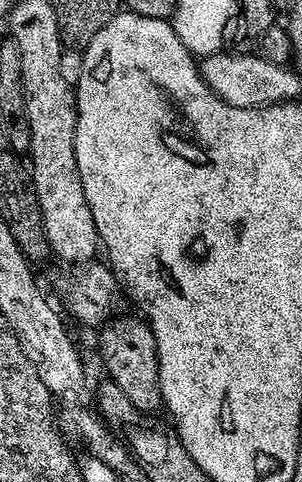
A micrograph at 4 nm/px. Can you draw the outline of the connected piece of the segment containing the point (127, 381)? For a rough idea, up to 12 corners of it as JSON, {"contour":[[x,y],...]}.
{"contour":[[110,320],[101,361],[135,407],[162,408],[155,335],[144,320]]}

